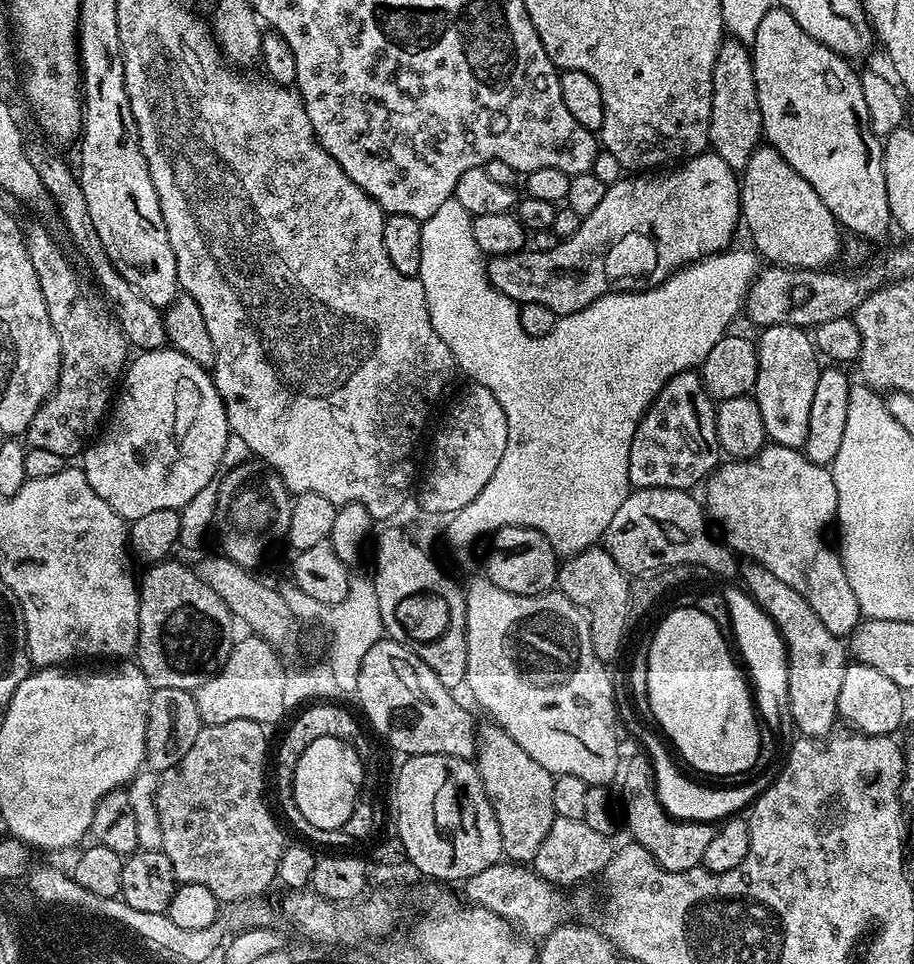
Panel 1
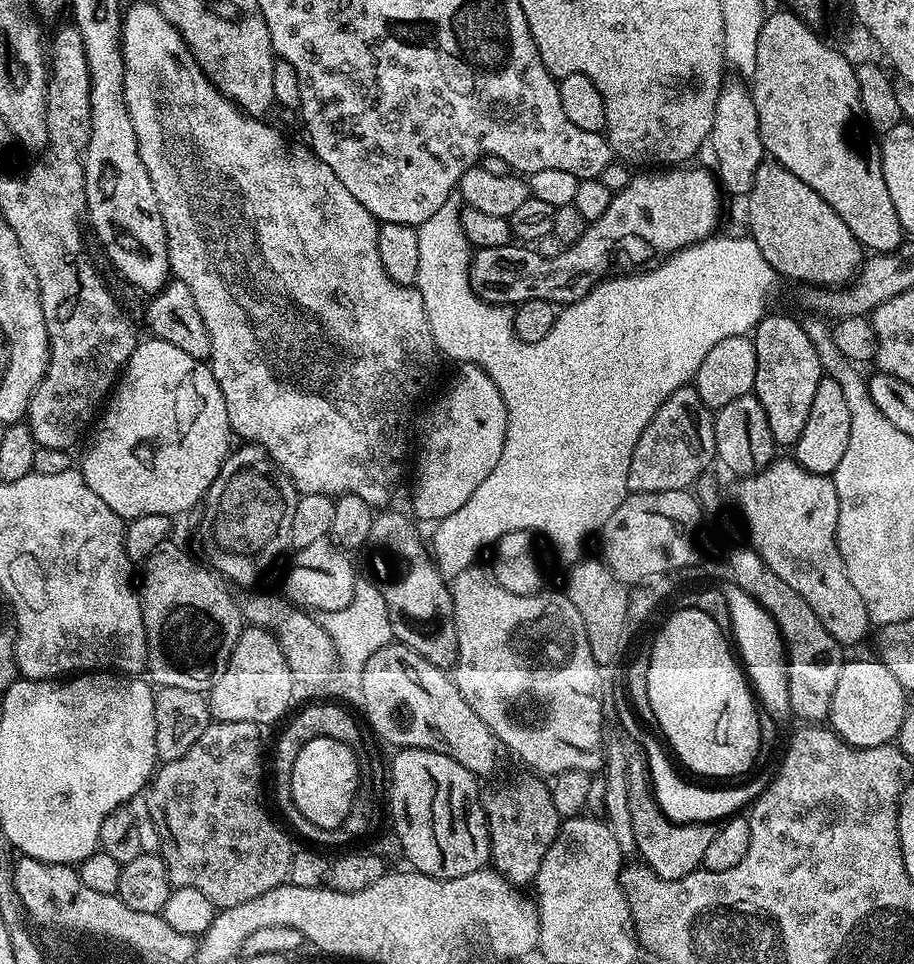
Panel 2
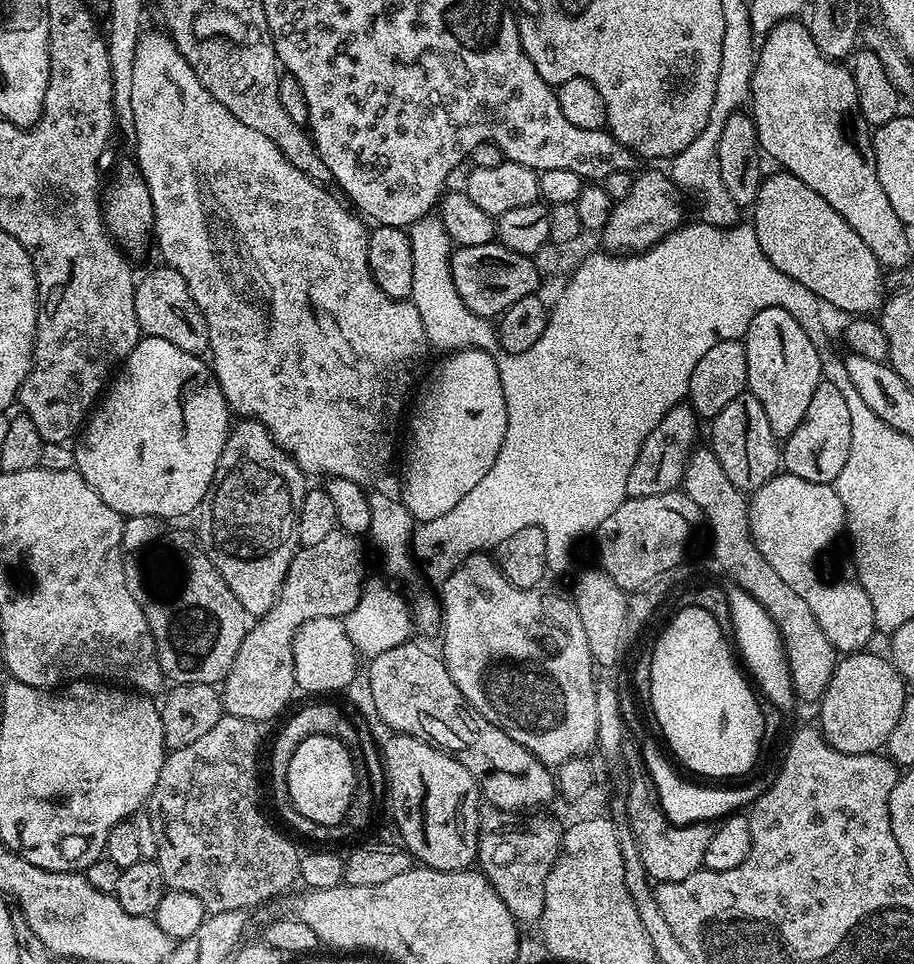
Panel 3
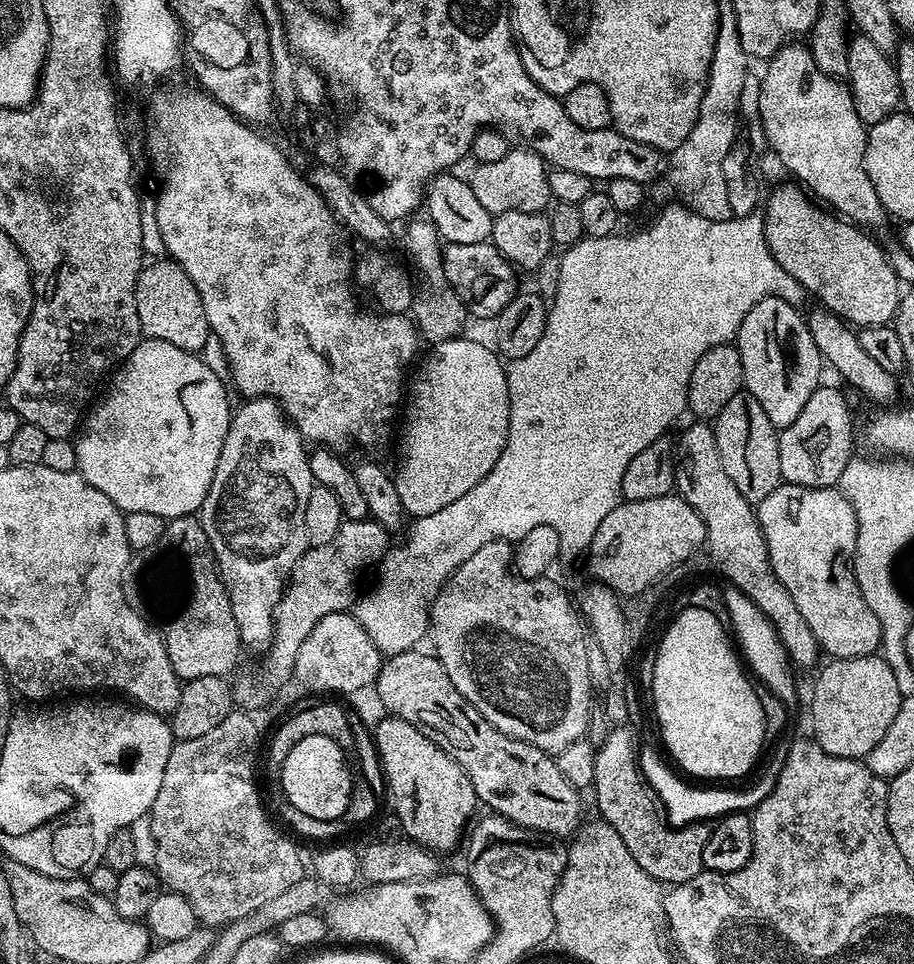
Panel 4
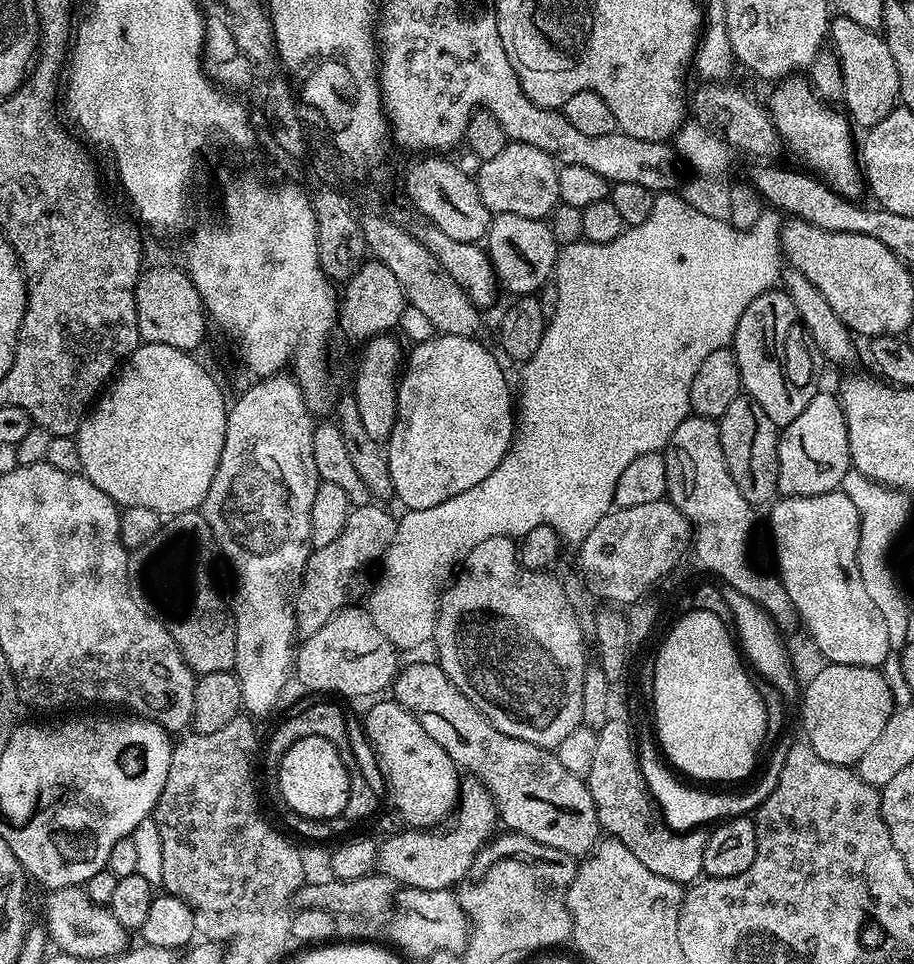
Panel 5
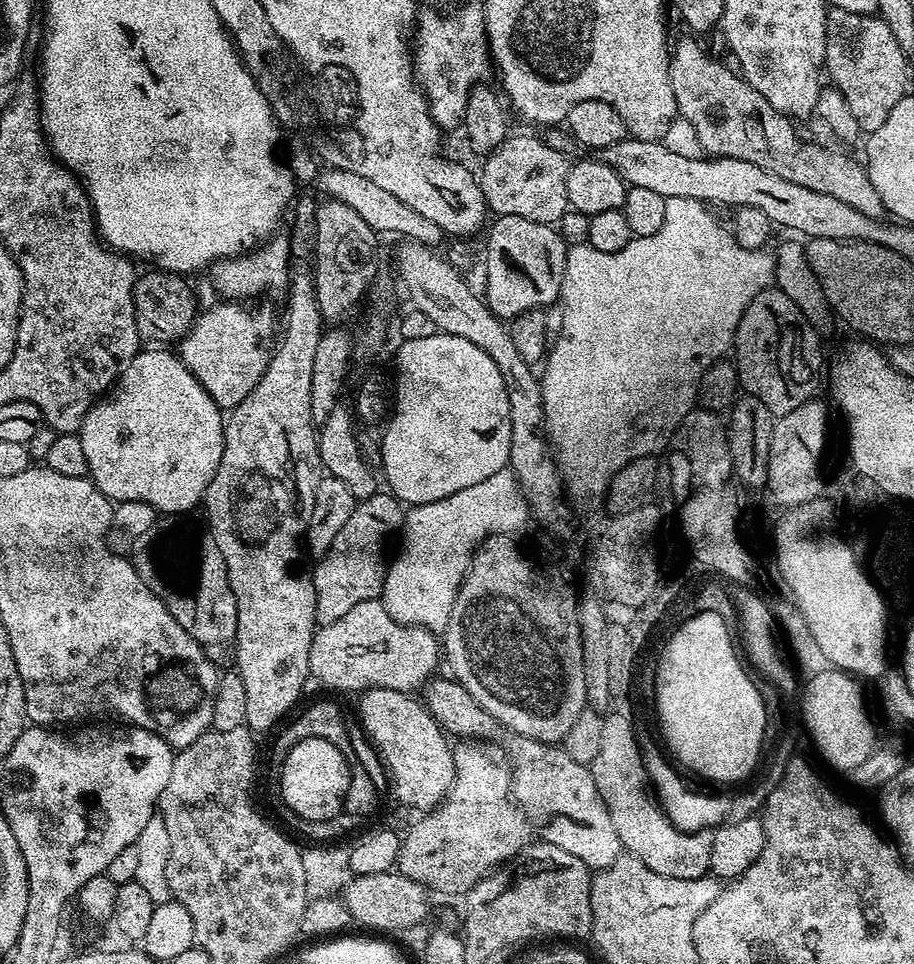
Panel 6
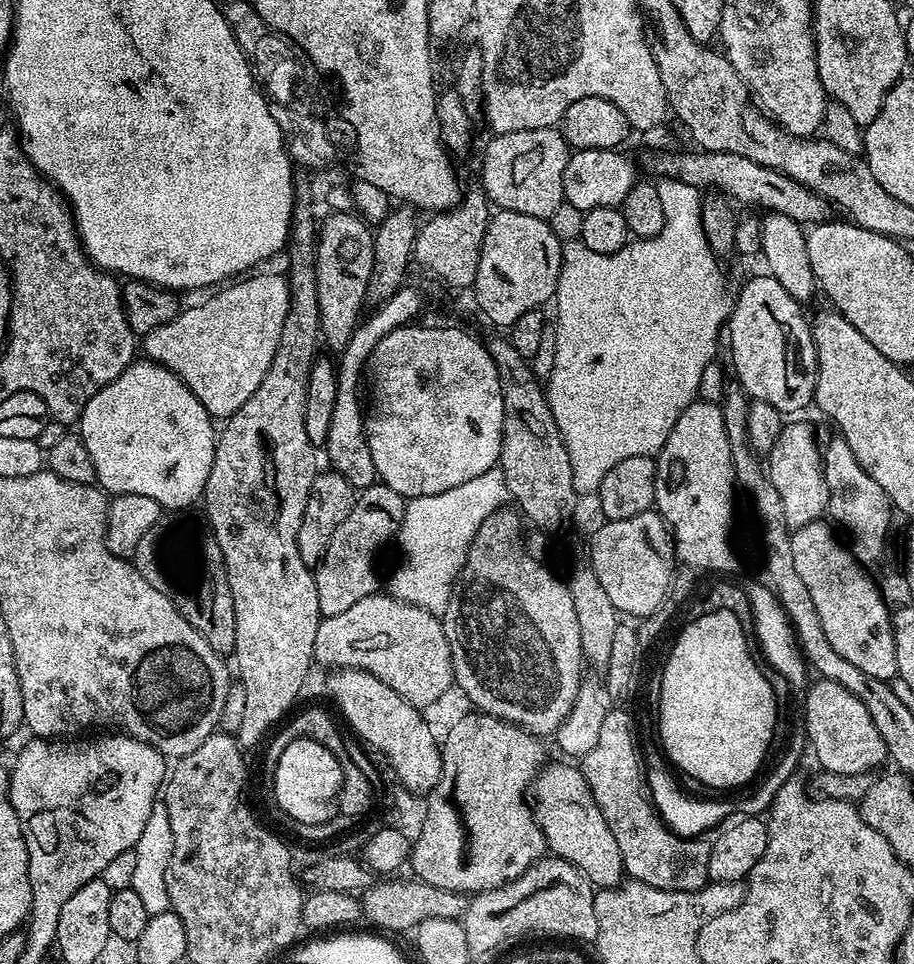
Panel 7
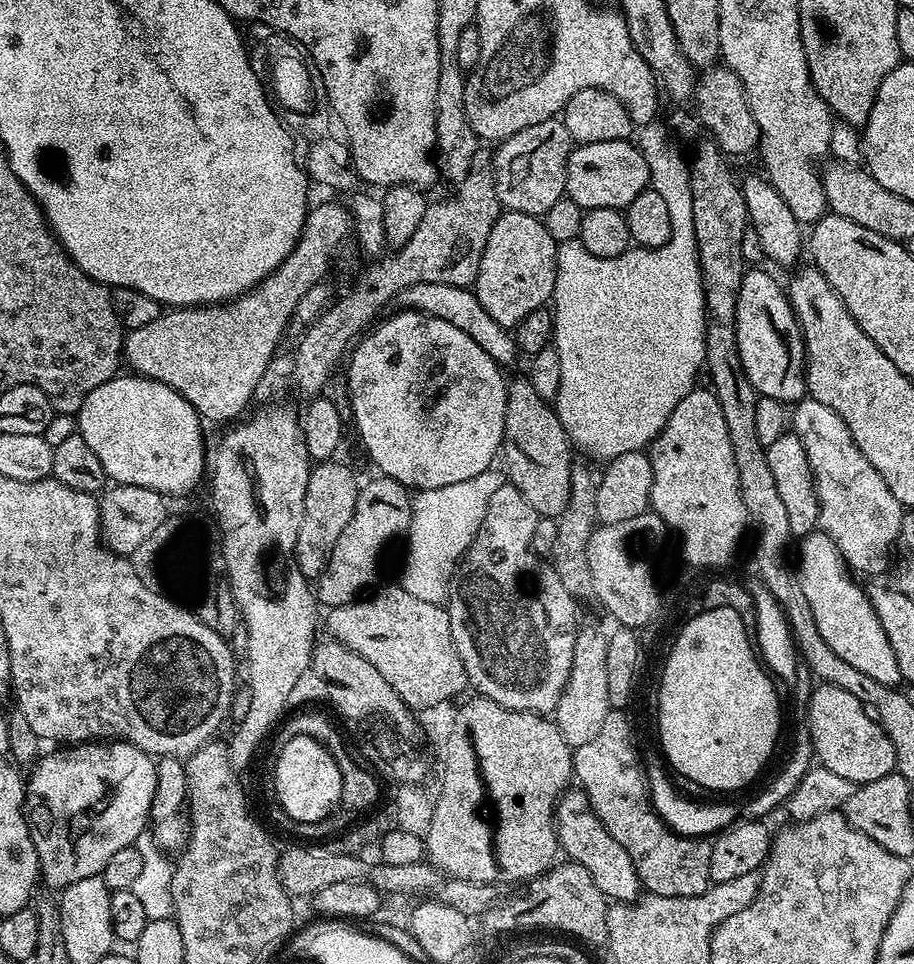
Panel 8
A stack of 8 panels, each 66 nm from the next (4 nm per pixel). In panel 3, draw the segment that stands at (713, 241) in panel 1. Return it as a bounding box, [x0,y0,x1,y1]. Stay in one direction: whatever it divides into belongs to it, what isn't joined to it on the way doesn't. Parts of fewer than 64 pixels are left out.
[450,171,685,320]

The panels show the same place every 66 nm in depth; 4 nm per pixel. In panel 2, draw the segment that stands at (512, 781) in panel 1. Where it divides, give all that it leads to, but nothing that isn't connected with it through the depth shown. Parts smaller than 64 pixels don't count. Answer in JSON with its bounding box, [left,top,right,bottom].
[486,774,562,886]

